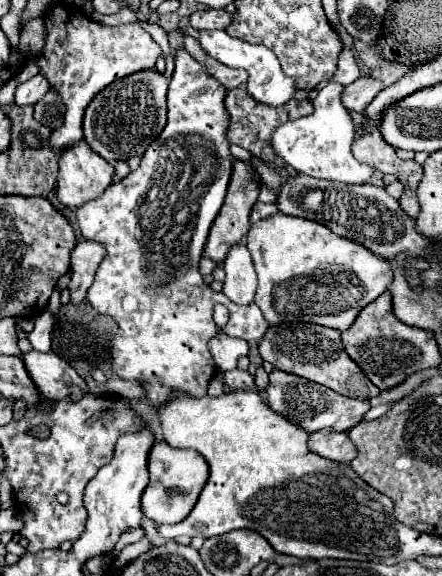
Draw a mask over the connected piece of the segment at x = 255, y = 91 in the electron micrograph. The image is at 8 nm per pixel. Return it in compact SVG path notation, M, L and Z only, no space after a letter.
M202 30L200 32L200 44L202 48L212 56L216 58L218 62L222 62L224 66L228 68L244 68L248 70L250 78L246 82L246 88L250 92L250 96L264 104L264 106L272 106L272 108L280 108L280 106L286 106L292 98L294 98L294 92L296 92L296 82L292 82L292 78L288 78L282 70L280 70L280 62L276 58L276 54L272 54L272 50L268 50L266 46L262 44L248 44L244 40L238 40L238 38L232 38L228 36L224 30Z

